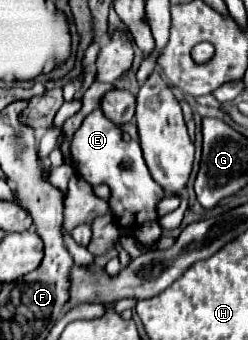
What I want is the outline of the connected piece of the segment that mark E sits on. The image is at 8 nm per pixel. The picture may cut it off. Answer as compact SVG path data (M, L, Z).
M100 108L90 112L82 126L74 132L70 142L70 156L74 170L92 186L108 184L112 190L110 206L116 214L116 222L124 228L138 228L148 220L158 220L156 216L156 204L166 196L160 184L156 184L148 172L148 166L144 164L140 144L130 140L126 142L122 138L120 126L112 124Z

